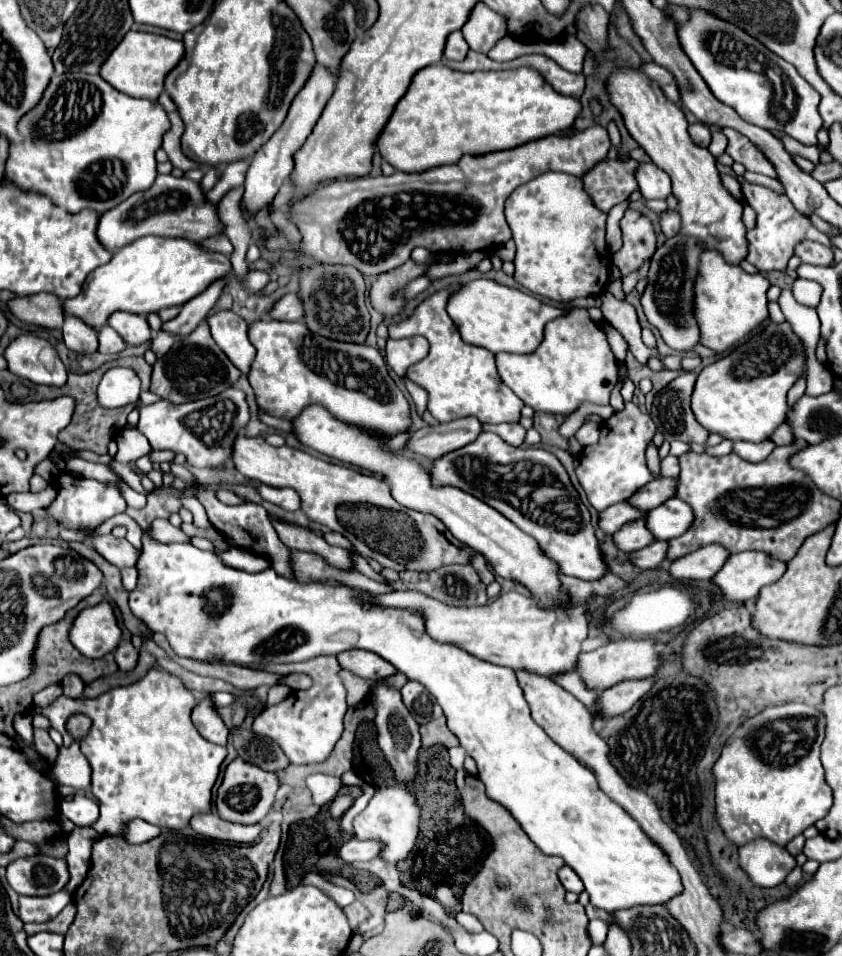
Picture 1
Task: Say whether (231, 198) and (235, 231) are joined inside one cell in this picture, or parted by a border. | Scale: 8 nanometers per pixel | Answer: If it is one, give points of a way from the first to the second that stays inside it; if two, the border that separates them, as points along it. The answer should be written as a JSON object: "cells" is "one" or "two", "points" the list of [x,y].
{"cells":"one","points":[[232,215]]}

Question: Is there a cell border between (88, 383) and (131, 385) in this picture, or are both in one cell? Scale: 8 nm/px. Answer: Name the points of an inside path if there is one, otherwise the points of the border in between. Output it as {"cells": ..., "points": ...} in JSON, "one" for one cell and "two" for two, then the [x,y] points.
{"cells":"two","points":[[100,404],[97,400],[97,390],[100,381],[104,373],[115,366],[133,369],[136,375],[140,377],[140,381],[142,381],[142,391]]}

